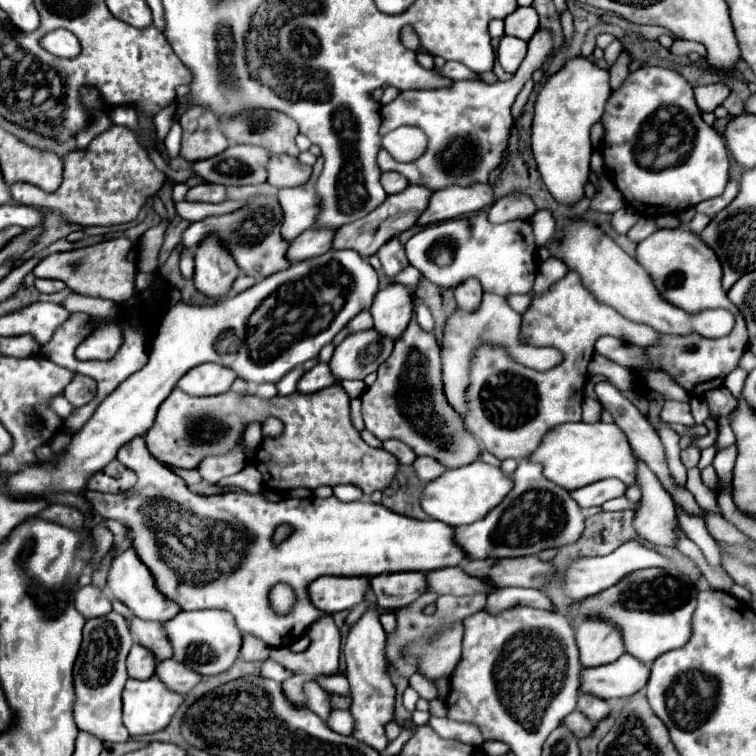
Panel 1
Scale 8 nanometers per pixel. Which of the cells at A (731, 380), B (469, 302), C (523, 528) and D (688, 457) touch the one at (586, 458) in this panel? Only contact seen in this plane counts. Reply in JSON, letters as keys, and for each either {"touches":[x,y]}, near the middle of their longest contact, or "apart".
{"A":"apart","B":"apart","C":{"touches":[545,476]},"D":"apart"}

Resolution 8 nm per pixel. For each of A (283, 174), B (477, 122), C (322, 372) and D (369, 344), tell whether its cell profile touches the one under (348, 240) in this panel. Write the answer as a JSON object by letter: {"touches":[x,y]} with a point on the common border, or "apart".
{"A":"apart","B":{"touches":[423,185]},"C":"apart","D":"apart"}

